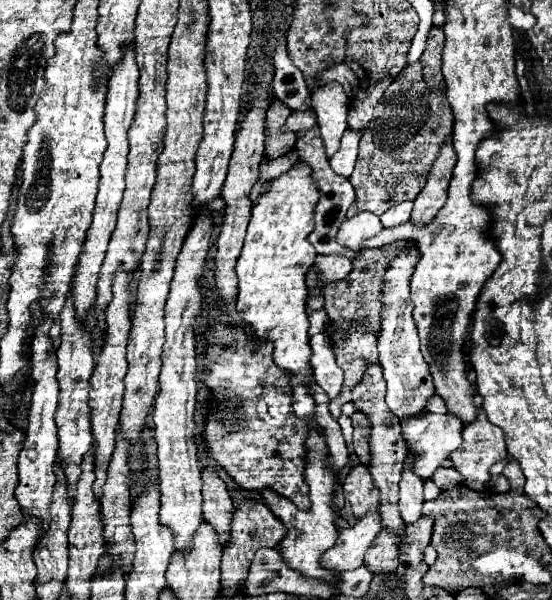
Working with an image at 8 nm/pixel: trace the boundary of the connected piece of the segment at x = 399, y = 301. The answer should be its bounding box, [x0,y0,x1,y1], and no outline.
[377,242,435,418]

